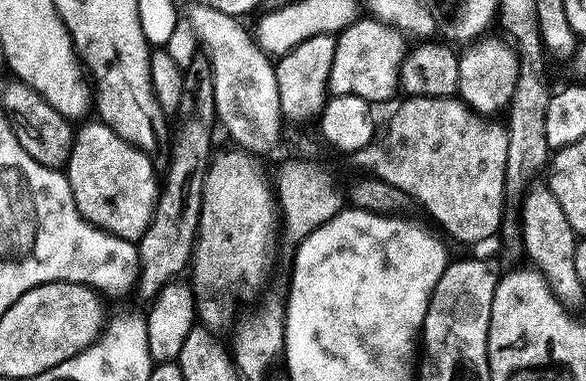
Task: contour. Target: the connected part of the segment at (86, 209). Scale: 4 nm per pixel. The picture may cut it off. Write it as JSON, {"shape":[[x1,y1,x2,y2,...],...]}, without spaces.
{"shape":[[103,122,81,123,72,137,66,175,74,202,81,214,96,228,123,240,139,242,150,226,158,195,158,172,152,169,153,157,135,148]]}

